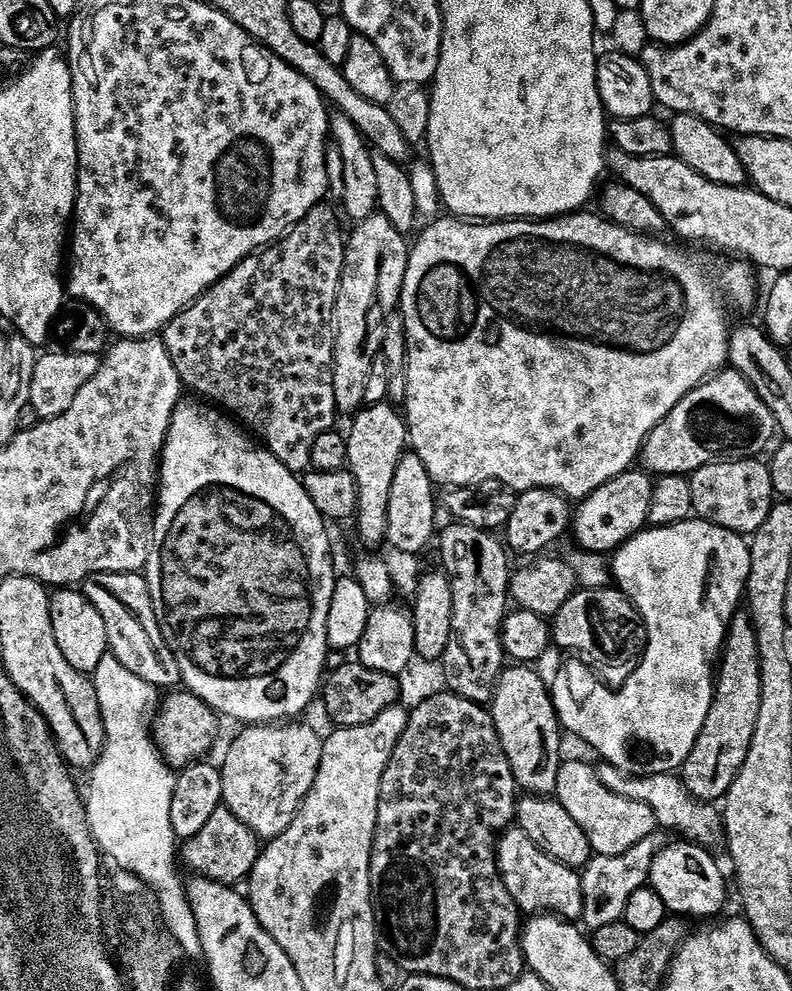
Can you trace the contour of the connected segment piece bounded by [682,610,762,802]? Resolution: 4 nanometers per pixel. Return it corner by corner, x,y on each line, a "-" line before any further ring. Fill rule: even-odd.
740,610
733,616
732,623
728,626
728,634
724,638
722,655
718,660
718,675
714,680
710,714
706,714
702,734
698,734
698,742
694,742
694,750
690,750
690,758
686,758
682,769
684,788
693,799
699,802
720,802
728,795
734,778
738,778
746,762
746,754
754,738
754,726
758,726
758,706
762,706
762,686
756,631
752,625
752,617
747,611

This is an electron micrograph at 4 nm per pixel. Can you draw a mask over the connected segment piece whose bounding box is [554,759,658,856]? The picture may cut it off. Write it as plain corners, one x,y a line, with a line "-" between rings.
565,759
558,770
558,786
555,799
582,828
582,834
590,842
593,853
597,856
626,854
630,846
638,846
642,838
653,835
658,825
650,808
638,801
619,796
609,785
592,773
591,768
580,760

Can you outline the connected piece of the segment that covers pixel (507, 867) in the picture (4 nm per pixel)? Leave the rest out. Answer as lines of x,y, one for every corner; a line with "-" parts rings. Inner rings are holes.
512,826
499,837
496,846
496,870
510,898
524,914
551,914
576,922
582,914
581,873
548,856
519,826

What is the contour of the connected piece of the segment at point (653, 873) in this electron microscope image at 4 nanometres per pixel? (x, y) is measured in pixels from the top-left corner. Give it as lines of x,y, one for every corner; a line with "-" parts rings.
695,842
669,843
654,858
654,866
648,875
650,887
662,898
665,909
680,918
688,916
716,916
724,908
724,899
728,896
728,888
724,885
724,876
716,865
716,860
707,852
707,847

